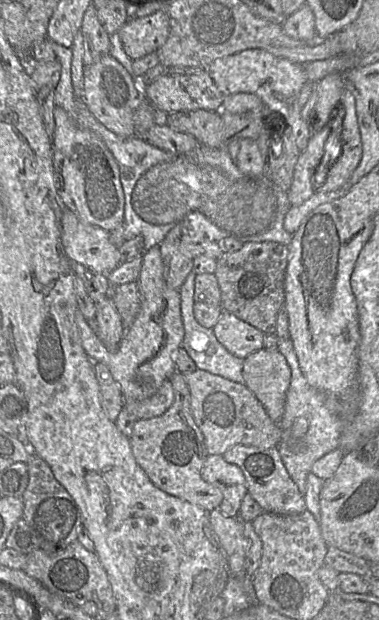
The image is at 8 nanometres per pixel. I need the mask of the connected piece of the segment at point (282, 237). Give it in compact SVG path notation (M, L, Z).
M53 41L51 46L61 64L60 80L54 90L56 106L63 108L80 127L96 133L119 165L120 181L125 196L124 241L140 235L144 239L144 251L147 251L153 246L160 245L175 224L182 223L185 225L185 232L216 242L233 237L242 243L274 241L285 246L290 244L293 234L288 233L283 226L285 215L291 208L287 191L272 182L265 174L254 176L241 172L225 148L211 148L200 144L192 153L174 154L152 146L137 136L118 136L101 124L86 104L76 97L71 80L71 47L67 48Z

